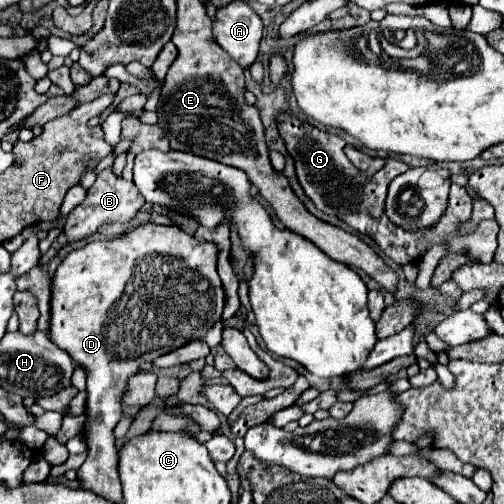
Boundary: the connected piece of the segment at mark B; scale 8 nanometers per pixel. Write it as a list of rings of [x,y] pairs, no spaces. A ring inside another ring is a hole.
[[[105,168],[105,170],[101,170],[101,172],[97,174],[95,184],[87,190],[85,200],[69,212],[69,218],[67,218],[67,224],[65,224],[63,234],[65,234],[65,238],[67,238],[69,242],[85,240],[85,238],[97,234],[99,228],[105,226],[105,224],[131,222],[131,220],[137,216],[137,212],[141,210],[143,204],[145,204],[145,200],[139,196],[137,188],[135,188],[131,182],[115,176],[113,168]]]

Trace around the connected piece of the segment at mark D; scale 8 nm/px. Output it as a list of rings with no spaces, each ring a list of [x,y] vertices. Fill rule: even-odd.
[[[145,224],[127,232],[123,238],[89,242],[69,252],[57,266],[51,278],[49,338],[59,348],[67,350],[73,362],[87,372],[87,418],[83,426],[87,458],[77,470],[83,488],[111,502],[121,502],[113,428],[123,414],[123,396],[129,378],[139,372],[141,360],[155,360],[189,340],[205,338],[207,330],[221,320],[223,302],[225,292],[217,274],[217,246],[211,242],[197,242],[179,226]]]

